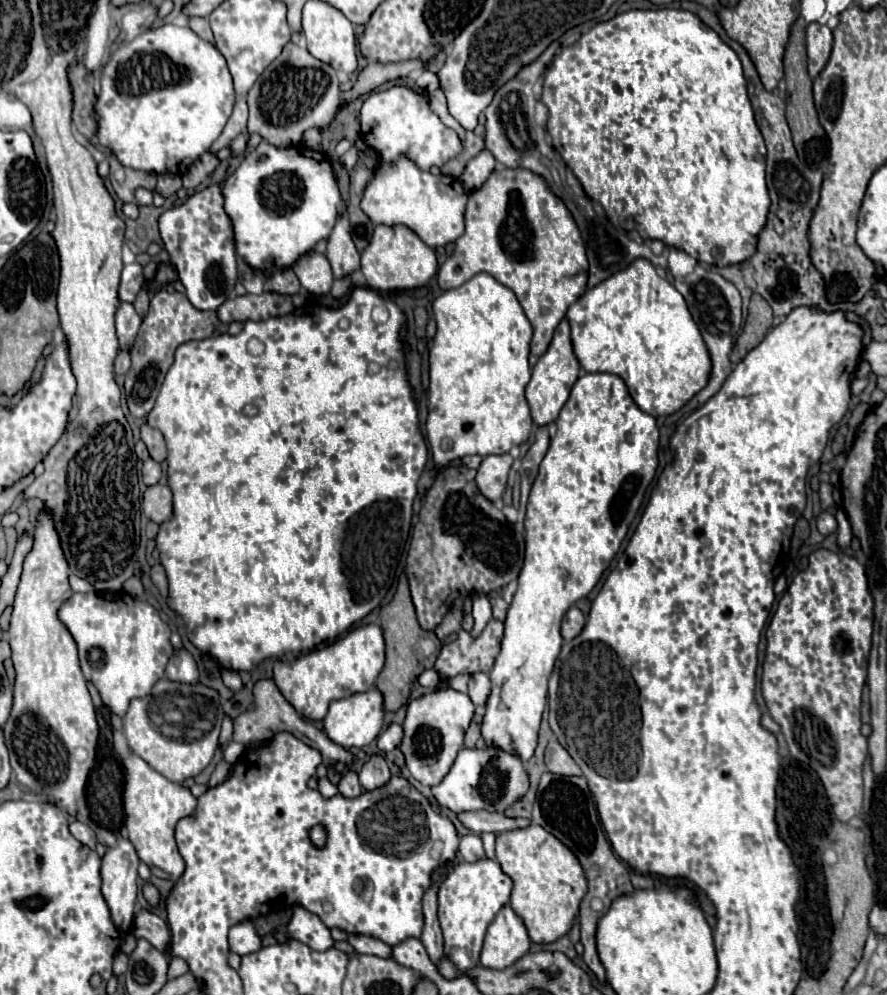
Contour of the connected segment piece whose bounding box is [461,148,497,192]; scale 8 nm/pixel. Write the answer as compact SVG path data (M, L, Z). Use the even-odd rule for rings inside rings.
M487 148L481 150L475 158L471 158L467 162L465 172L461 174L461 182L463 182L465 190L471 192L471 190L479 188L489 178L489 174L495 170L495 166L497 166L495 156Z

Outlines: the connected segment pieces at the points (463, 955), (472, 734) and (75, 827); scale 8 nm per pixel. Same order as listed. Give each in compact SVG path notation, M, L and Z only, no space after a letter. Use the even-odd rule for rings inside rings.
M487 856L477 862L461 860L451 868L445 880L441 880L437 890L437 916L445 940L445 958L455 964L457 972L467 972L479 964L485 930L493 922L495 914L509 902L511 888L513 882L505 872L501 872L501 864Z
M471 722L469 730L465 732L465 746L467 746L467 748L473 748L479 740L481 740L481 724Z
M71 822L71 824L69 824L69 830L71 830L71 834L73 834L79 842L83 842L83 844L89 846L89 848L95 848L95 842L97 842L95 832L93 832L85 822Z

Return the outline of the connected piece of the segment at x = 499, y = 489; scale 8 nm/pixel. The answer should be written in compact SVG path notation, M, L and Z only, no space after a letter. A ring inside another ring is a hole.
M509 454L483 458L483 462L481 462L479 470L477 470L477 478L475 480L477 480L477 486L479 486L481 494L487 500L497 502L503 496L511 464L513 464L513 458Z

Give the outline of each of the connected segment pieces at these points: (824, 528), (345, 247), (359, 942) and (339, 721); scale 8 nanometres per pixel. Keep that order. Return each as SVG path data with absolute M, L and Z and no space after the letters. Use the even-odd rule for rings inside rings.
M821 512L821 514L817 516L817 530L819 530L823 536L835 532L835 530L837 530L837 520L835 520L835 516L829 514L829 512Z
M343 212L335 226L333 232L327 238L327 260L331 262L335 278L341 278L345 274L351 274L359 270L359 252L351 240L349 234L349 218L347 212Z
M349 936L347 942L359 952L359 954L373 954L373 956L381 956L381 958L389 958L391 956L391 946L387 946L385 942L371 938L371 936Z
M369 688L367 692L357 692L347 698L333 700L323 724L325 724L325 734L335 744L349 746L349 748L363 748L379 736L379 730L383 728L383 718L385 718L383 696L377 688Z

